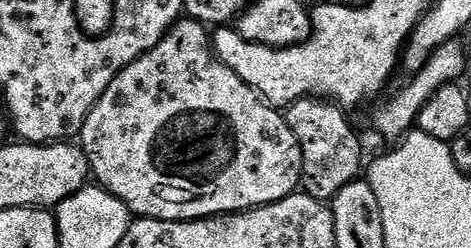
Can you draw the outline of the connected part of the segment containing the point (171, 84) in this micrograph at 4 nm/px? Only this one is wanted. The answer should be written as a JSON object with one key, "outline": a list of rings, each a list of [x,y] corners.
{"outline":[[[181,19],[168,30],[167,35],[154,48],[143,53],[130,67],[126,67],[102,91],[102,99],[94,103],[90,115],[86,115],[86,123],[78,135],[78,144],[83,149],[88,168],[95,184],[105,189],[110,195],[117,197],[128,208],[129,214],[137,218],[153,217],[159,221],[199,221],[201,217],[219,217],[242,213],[249,209],[257,209],[259,205],[278,203],[291,193],[301,188],[302,147],[298,147],[298,139],[294,139],[294,131],[290,131],[288,118],[279,108],[273,107],[250,88],[226,63],[222,63],[212,50],[212,39],[209,26],[201,21]]]}

